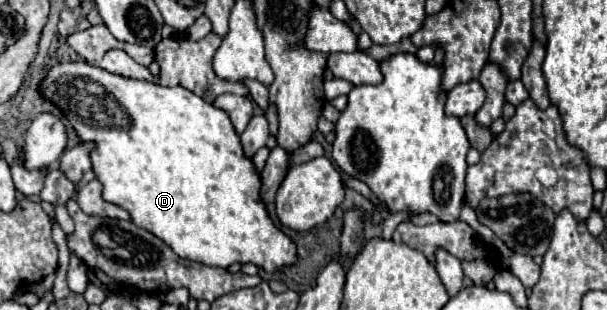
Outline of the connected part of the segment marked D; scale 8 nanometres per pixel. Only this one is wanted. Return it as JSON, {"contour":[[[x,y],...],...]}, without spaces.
{"contour":[[[69,62],[69,64],[55,66],[53,70],[47,72],[47,78],[41,84],[41,92],[43,92],[45,98],[55,102],[65,112],[65,116],[69,118],[73,128],[79,132],[79,140],[83,140],[83,142],[93,140],[97,144],[97,148],[91,152],[91,160],[93,160],[95,176],[103,184],[103,198],[111,204],[117,204],[117,206],[125,208],[131,214],[131,220],[139,228],[155,234],[159,240],[169,244],[169,248],[173,248],[173,252],[177,252],[181,258],[195,260],[195,262],[209,264],[209,266],[217,266],[217,268],[227,268],[235,262],[239,262],[239,264],[251,262],[257,268],[263,268],[265,272],[275,272],[275,270],[281,270],[281,268],[291,266],[291,264],[297,262],[297,244],[275,226],[275,222],[269,216],[269,210],[265,208],[265,204],[261,204],[261,194],[259,194],[261,174],[257,172],[253,160],[245,156],[245,152],[241,148],[239,134],[235,132],[235,128],[231,124],[231,118],[225,110],[219,110],[213,104],[207,104],[203,98],[195,96],[193,92],[189,92],[181,86],[165,88],[165,86],[155,84],[155,82],[141,82],[141,80],[123,78],[119,74],[111,74],[103,68],[91,66],[87,62]]]}

